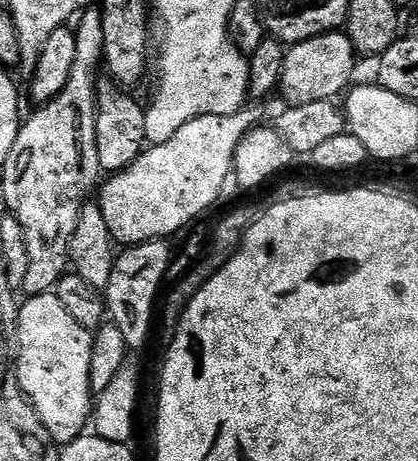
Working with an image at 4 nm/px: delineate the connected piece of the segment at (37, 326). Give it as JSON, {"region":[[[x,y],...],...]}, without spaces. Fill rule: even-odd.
{"region":[[[56,293],[35,294],[24,299],[17,311],[17,344],[21,393],[33,403],[35,412],[58,444],[68,444],[86,433],[94,416],[95,395],[91,388],[93,334],[72,318]]]}

